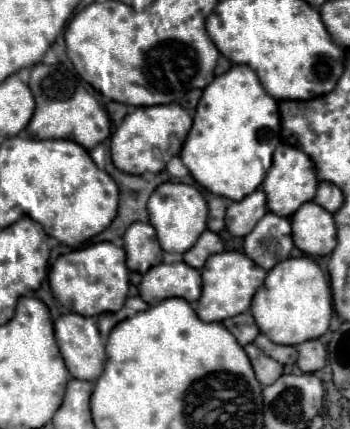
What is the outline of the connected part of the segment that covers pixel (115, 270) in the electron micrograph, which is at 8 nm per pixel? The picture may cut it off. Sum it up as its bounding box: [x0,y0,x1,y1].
[50,243,128,317]

